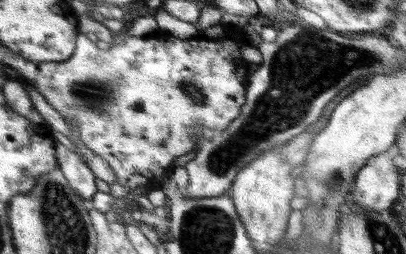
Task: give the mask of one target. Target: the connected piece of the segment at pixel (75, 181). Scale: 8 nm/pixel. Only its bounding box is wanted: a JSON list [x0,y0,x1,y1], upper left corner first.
[56,139,98,203]

